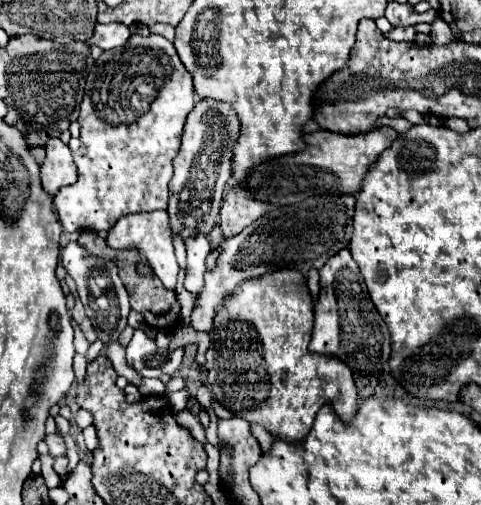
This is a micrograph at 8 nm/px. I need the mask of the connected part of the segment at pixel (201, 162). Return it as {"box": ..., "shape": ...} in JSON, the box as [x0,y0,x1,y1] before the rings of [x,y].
{"box":[166,99,236,241],"shape":[[[212,99],[198,101],[186,119],[182,147],[174,159],[174,175],[170,179],[170,199],[166,209],[172,233],[178,233],[184,241],[196,235],[208,235],[218,225],[218,211],[224,199],[226,181],[230,179],[230,157],[236,135],[236,113],[228,105]]]}

